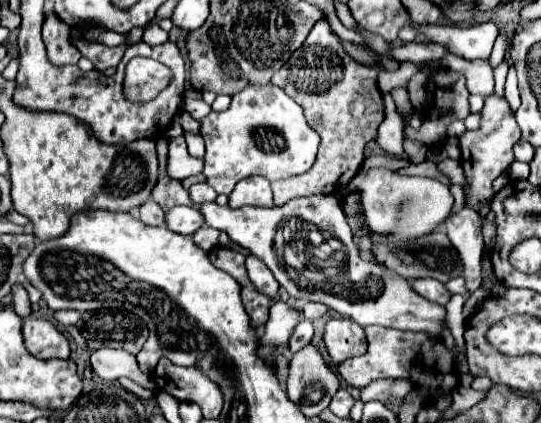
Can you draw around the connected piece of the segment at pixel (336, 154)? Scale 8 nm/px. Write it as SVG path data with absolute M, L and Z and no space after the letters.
M320 19L312 27L302 47L290 55L278 73L274 73L272 83L282 87L282 91L304 109L308 125L322 139L316 163L310 171L272 183L274 205L284 205L290 199L316 193L340 197L348 193L348 183L358 175L364 163L364 147L374 139L378 125L384 121L378 73L376 67L368 67L344 51L340 37L332 31L326 19Z

